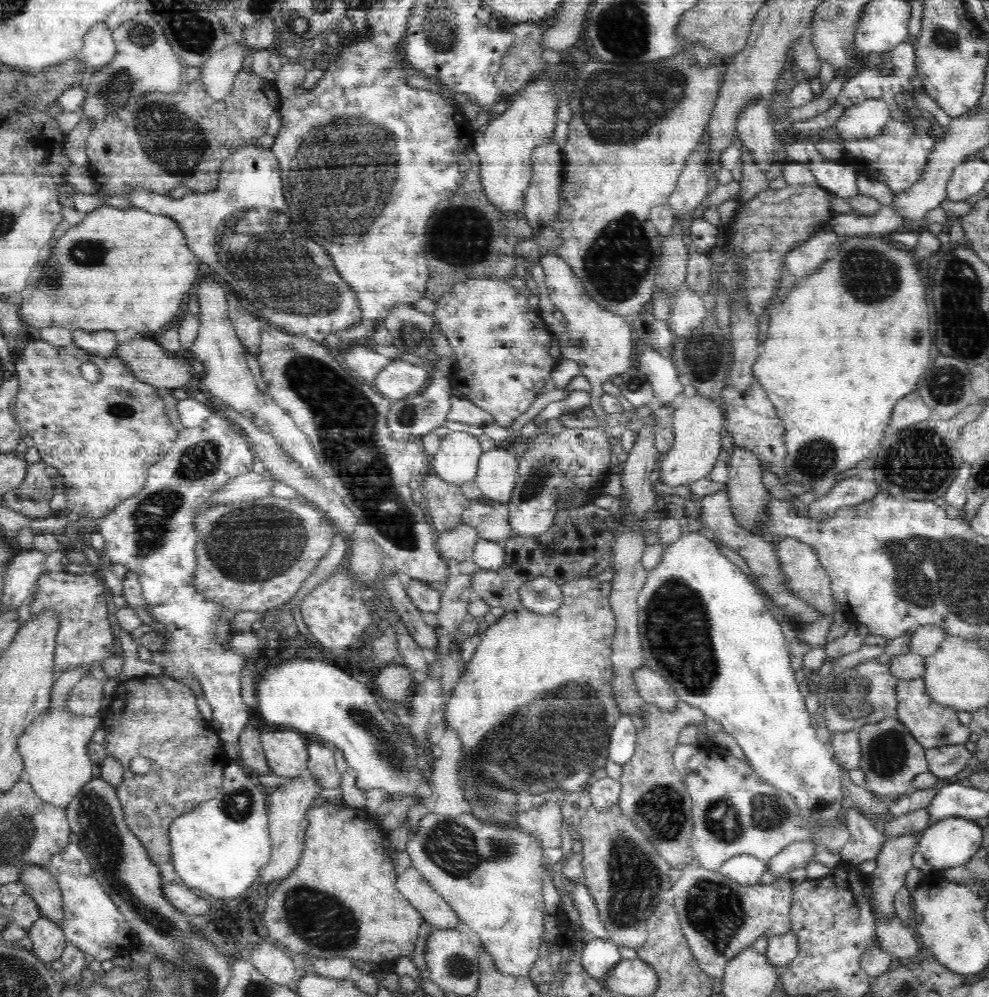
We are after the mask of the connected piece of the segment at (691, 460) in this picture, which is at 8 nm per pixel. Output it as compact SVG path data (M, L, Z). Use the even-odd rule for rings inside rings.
M696 394L686 398L680 404L680 408L674 411L670 419L674 444L669 452L660 456L662 462L657 468L660 471L661 483L676 488L706 479L711 473L721 454L720 430L722 425L726 424L720 409L722 403L721 399L706 398Z

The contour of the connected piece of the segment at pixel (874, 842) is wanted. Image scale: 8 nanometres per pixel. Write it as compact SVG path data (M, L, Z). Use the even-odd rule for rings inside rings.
M856 807L847 812L845 825L850 831L850 840L840 851L841 862L859 865L876 858L887 839L886 834L879 832L873 821Z

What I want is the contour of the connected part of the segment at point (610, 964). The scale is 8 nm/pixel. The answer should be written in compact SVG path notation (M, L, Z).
M590 938L581 954L581 965L594 980L606 980L614 966L621 962L620 949L609 940Z

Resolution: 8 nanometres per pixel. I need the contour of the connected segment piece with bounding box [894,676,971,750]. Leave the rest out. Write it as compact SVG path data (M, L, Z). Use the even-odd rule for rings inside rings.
M922 676L914 680L900 680L896 687L897 704L894 714L907 731L921 744L925 750L938 748L940 746L952 746L952 744L962 744L968 742L971 730L969 726L960 723L956 715L955 708L936 704L926 692L925 682Z

